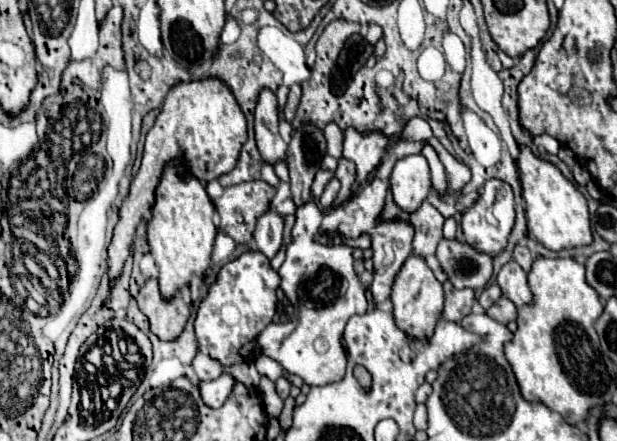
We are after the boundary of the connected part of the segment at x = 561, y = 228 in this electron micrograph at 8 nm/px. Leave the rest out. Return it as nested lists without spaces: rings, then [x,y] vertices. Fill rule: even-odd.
[[[528,146],[520,148],[516,166],[520,174],[522,196],[526,202],[526,220],[530,236],[538,238],[548,250],[554,252],[590,244],[592,242],[590,214],[582,192],[570,180],[566,180],[552,162],[538,158]]]

